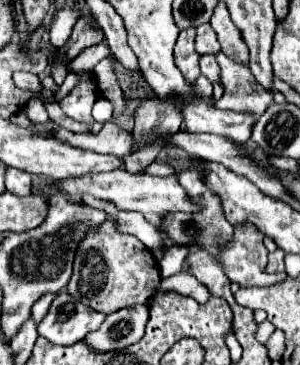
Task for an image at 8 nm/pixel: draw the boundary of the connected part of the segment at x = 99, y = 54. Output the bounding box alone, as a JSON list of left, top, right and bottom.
[67,42,111,72]

